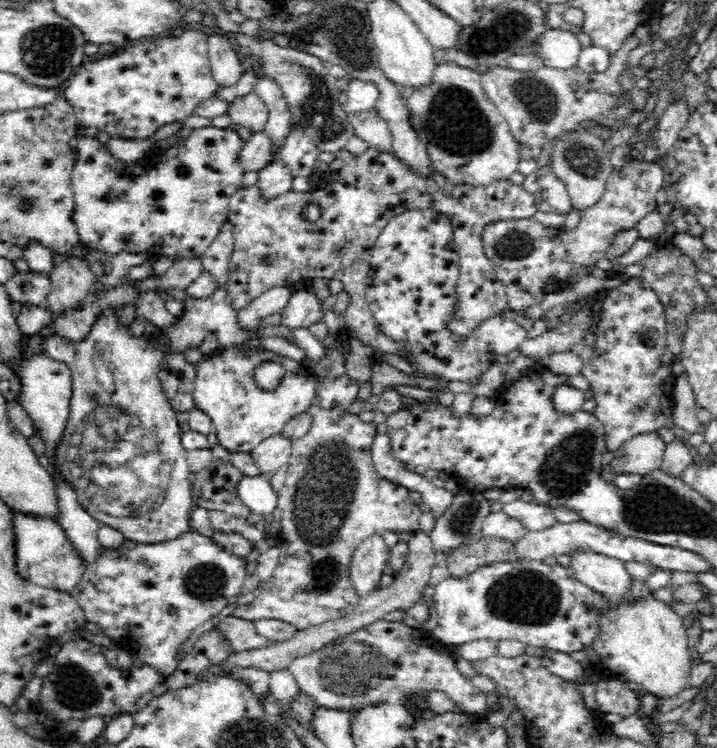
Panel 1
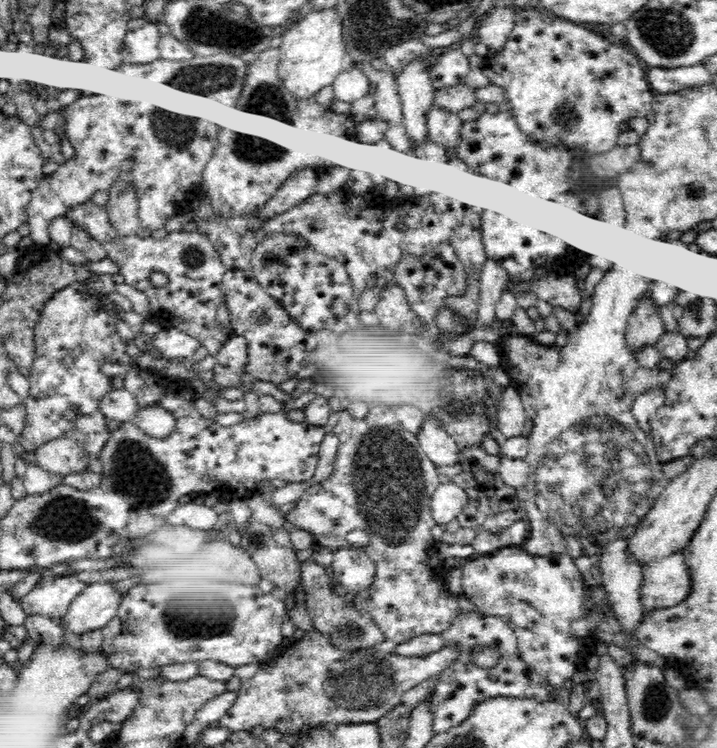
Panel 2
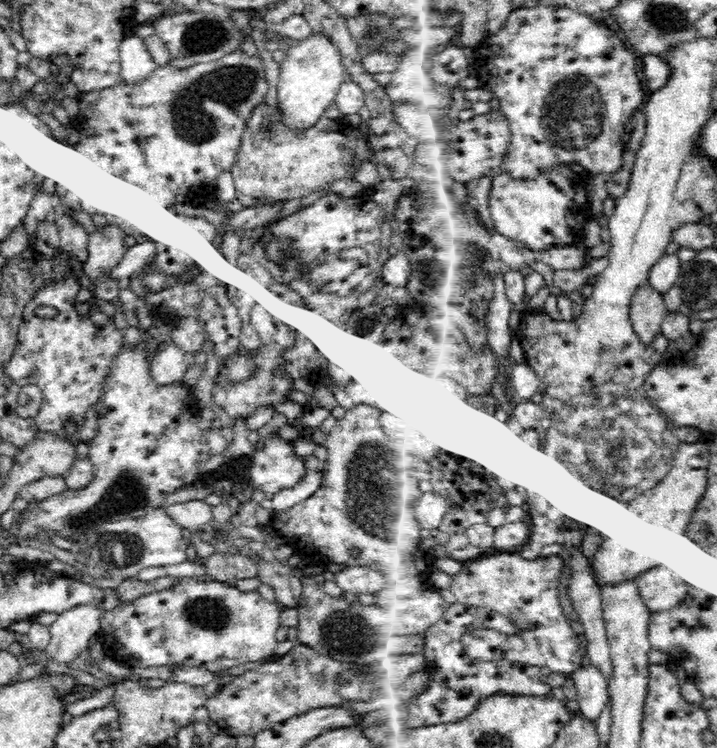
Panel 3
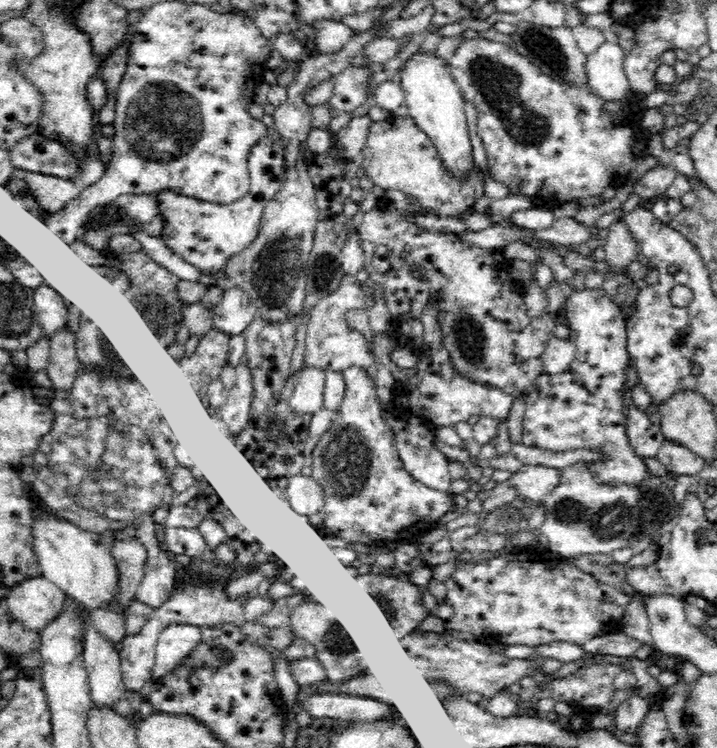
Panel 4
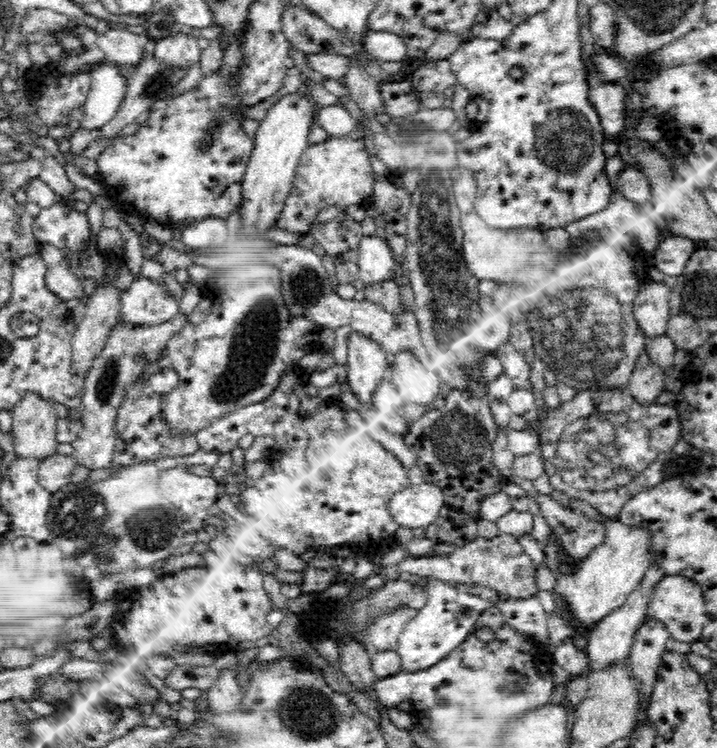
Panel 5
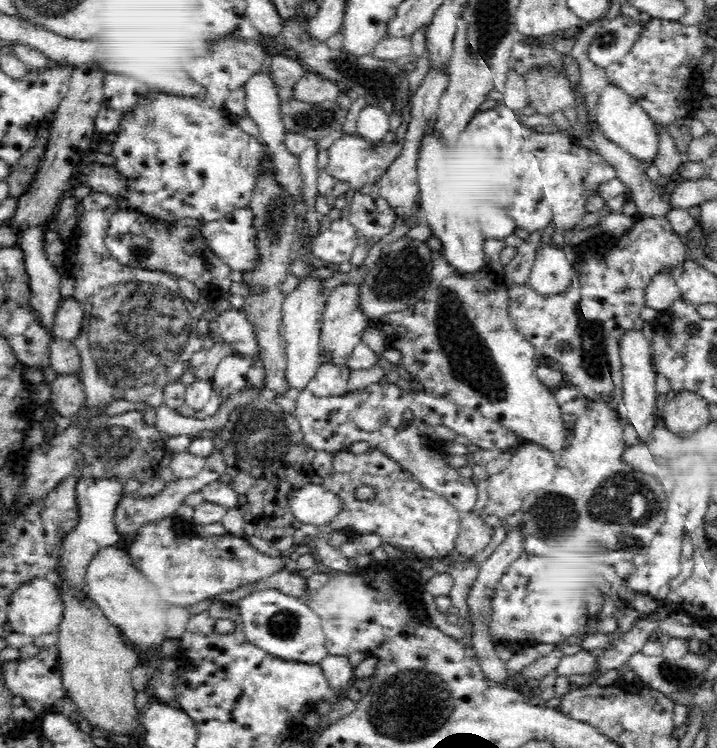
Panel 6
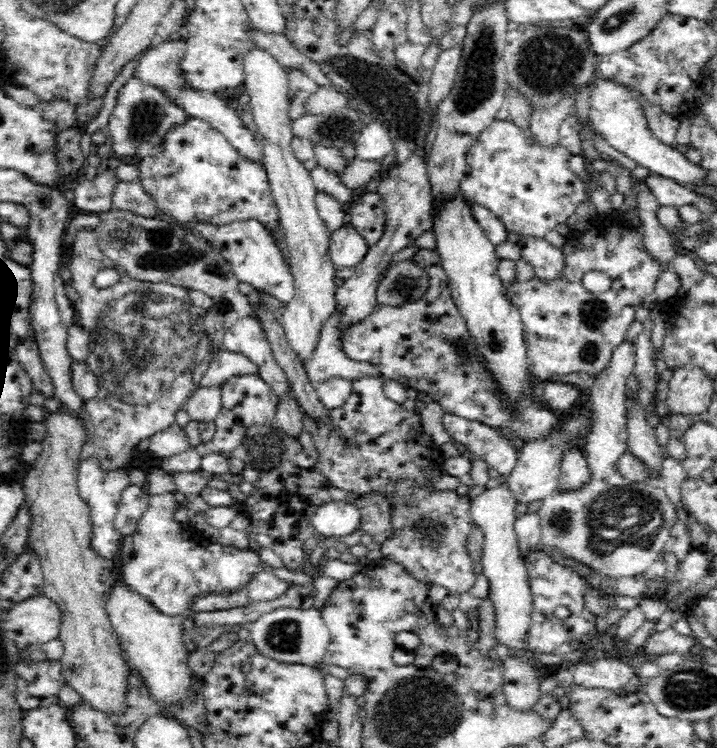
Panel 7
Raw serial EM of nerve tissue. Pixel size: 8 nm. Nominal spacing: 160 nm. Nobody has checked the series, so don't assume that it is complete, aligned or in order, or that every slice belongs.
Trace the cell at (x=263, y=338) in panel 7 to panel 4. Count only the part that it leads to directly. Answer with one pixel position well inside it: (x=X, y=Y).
(x=234, y=314)

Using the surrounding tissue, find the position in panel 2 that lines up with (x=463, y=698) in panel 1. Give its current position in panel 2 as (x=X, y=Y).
(x=248, y=715)

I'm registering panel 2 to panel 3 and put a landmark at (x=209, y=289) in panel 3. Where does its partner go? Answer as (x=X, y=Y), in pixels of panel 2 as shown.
(x=210, y=289)

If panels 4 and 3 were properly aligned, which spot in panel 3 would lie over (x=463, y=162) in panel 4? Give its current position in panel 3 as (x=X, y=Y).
(x=271, y=171)

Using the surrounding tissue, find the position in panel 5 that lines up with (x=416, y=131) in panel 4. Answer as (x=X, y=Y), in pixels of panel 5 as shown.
(x=309, y=146)

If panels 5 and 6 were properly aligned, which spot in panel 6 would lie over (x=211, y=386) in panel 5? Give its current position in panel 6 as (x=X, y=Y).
(x=497, y=373)

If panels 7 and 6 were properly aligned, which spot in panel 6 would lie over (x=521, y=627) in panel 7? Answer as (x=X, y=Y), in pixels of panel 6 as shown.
(x=517, y=618)

